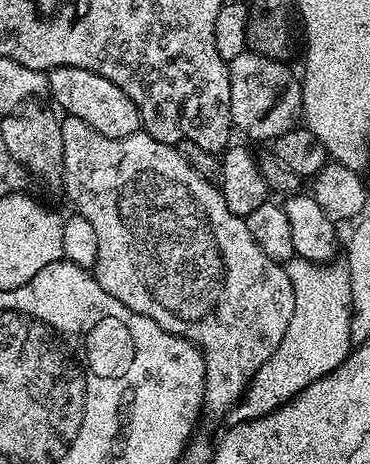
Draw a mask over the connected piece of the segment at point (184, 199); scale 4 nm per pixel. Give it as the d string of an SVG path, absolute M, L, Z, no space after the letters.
M68 116L60 119L61 131L63 132L63 168L65 169L63 175L63 191L74 202L76 213L84 216L87 220L91 220L91 228L95 228L95 236L99 240L99 252L97 253L97 264L95 267L95 277L97 283L103 288L103 292L107 292L111 296L115 296L115 300L119 300L119 304L127 304L127 308L131 308L135 312L139 312L143 316L147 316L151 320L155 320L155 324L159 324L159 328L163 328L167 332L171 332L175 336L187 339L188 342L193 342L201 350L201 355L205 358L205 406L213 414L221 414L221 416L228 415L229 411L240 402L241 397L249 388L249 382L261 368L263 364L267 364L269 357L275 352L275 348L279 348L279 343L283 341L283 336L287 336L287 324L291 324L291 312L295 312L295 292L291 288L291 280L289 279L289 271L280 262L272 262L263 252L263 248L259 248L259 244L251 236L251 232L247 228L244 218L235 216L227 208L227 204L223 200L220 189L214 183L203 180L203 176L199 176L191 168L188 160L182 156L180 149L174 148L168 142L160 142L155 140L150 134L138 132L127 136L126 138L108 138L99 132L95 132L95 128L91 128L91 124L87 124L78 118L70 118Z

